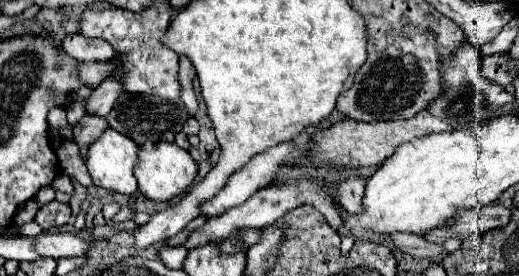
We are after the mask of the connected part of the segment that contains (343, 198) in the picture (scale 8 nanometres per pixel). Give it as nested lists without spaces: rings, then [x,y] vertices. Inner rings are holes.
[[[348,177],[336,185],[338,201],[348,213],[358,213],[362,209],[362,197],[364,197],[364,185],[366,177]]]

